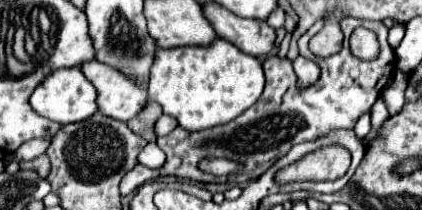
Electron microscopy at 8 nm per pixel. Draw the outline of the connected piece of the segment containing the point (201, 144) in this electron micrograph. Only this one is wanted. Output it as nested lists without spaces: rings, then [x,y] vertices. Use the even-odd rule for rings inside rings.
[[[344,17],[340,21],[340,27],[344,31],[344,47],[340,53],[330,57],[316,57],[308,49],[310,37],[314,37],[322,27],[324,19],[318,19],[302,37],[300,37],[300,55],[306,55],[306,59],[312,59],[320,67],[320,79],[314,85],[298,87],[298,77],[292,69],[290,61],[280,61],[276,55],[266,57],[262,63],[264,75],[266,75],[266,89],[262,97],[252,105],[248,111],[238,115],[234,121],[226,125],[218,125],[204,131],[184,131],[182,127],[176,127],[170,135],[158,137],[158,147],[166,153],[166,163],[158,169],[158,175],[176,175],[184,179],[194,179],[202,183],[248,183],[258,179],[276,159],[284,157],[290,147],[296,143],[304,143],[308,139],[320,139],[320,135],[328,135],[328,131],[338,129],[352,129],[356,121],[370,111],[370,107],[380,97],[390,71],[396,67],[394,49],[388,45],[388,29],[382,21],[370,21],[370,19],[352,19]],[[370,25],[370,31],[378,35],[380,53],[372,61],[358,59],[350,53],[350,35],[356,27]],[[202,157],[228,157],[234,161],[244,163],[244,169],[240,173],[232,173],[226,177],[214,177],[204,171],[200,171],[198,161]]]

